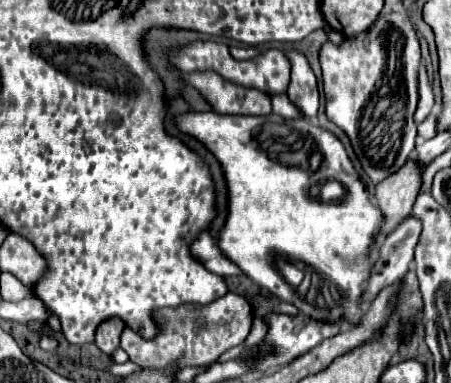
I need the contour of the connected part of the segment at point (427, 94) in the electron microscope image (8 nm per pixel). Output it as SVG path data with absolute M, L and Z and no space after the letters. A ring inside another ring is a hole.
M421 66L419 68L419 104L417 104L417 110L415 110L415 124L417 126L429 116L431 108L433 108L433 90L431 90L427 72Z

